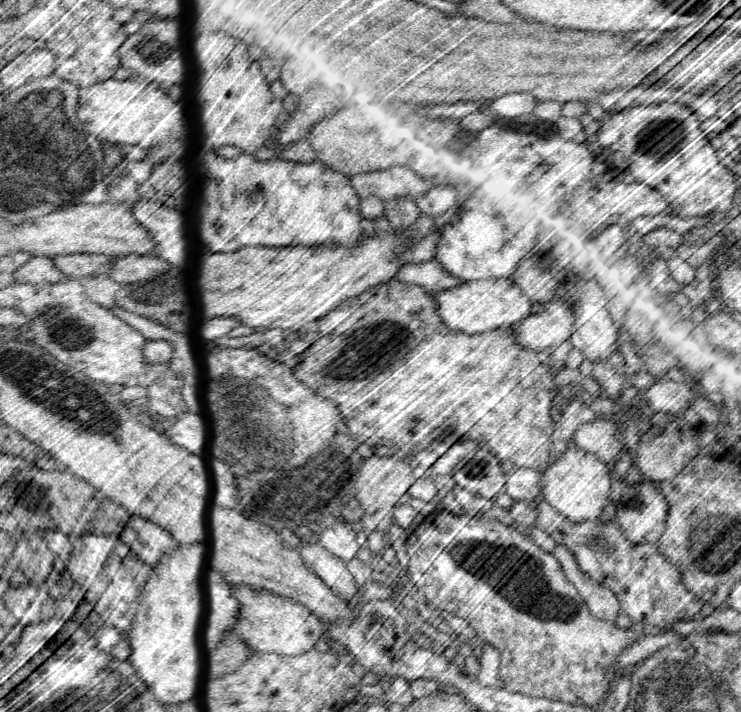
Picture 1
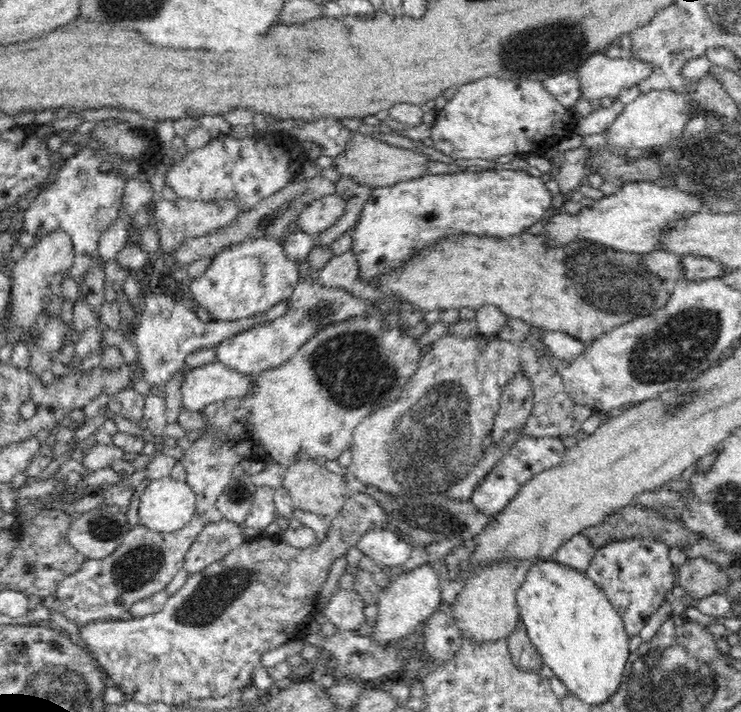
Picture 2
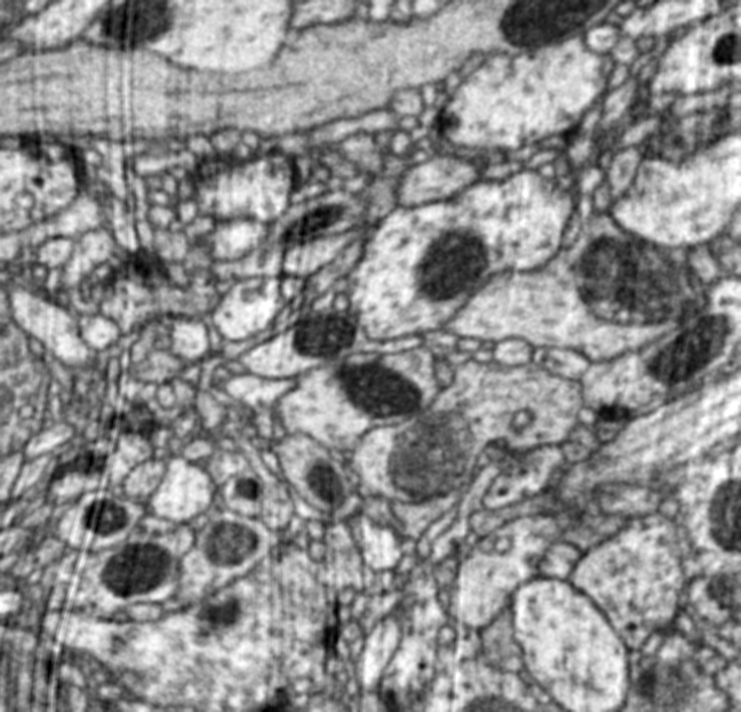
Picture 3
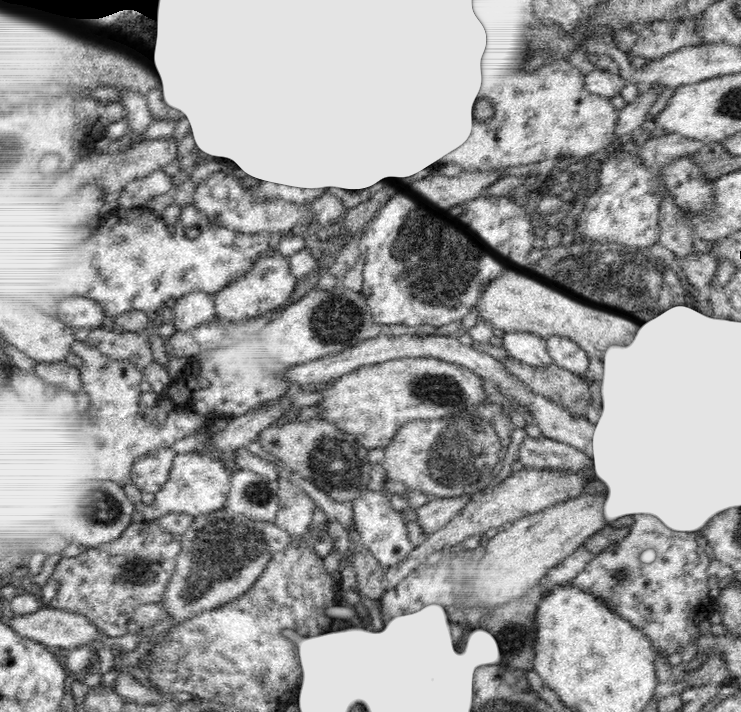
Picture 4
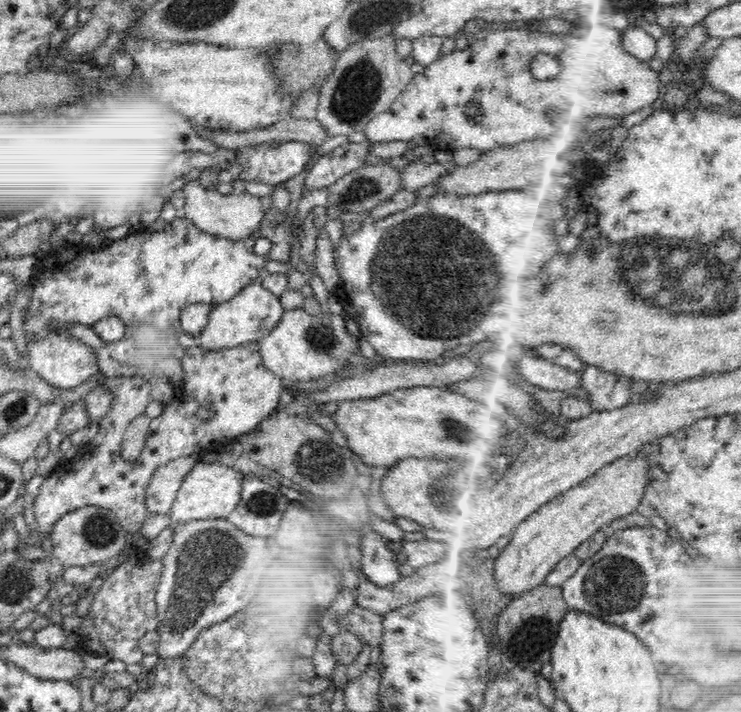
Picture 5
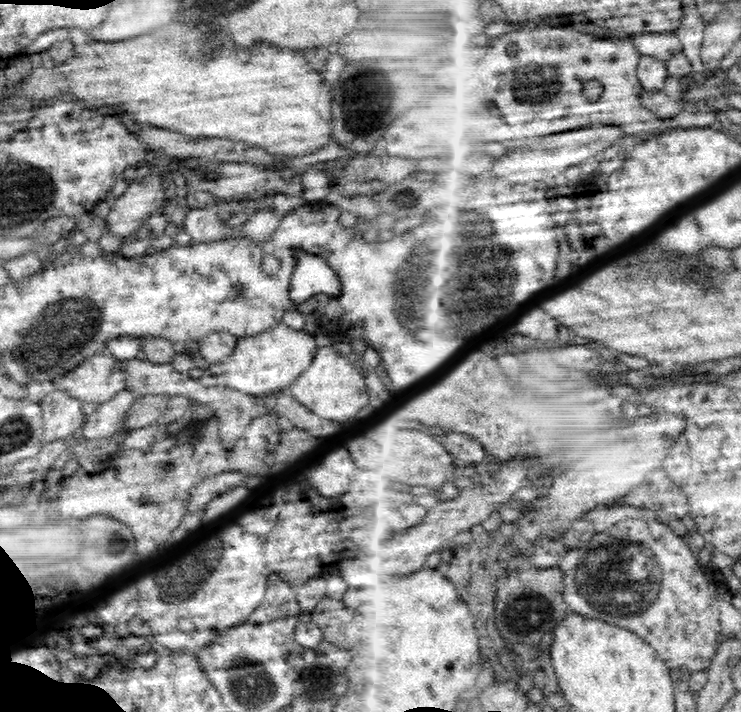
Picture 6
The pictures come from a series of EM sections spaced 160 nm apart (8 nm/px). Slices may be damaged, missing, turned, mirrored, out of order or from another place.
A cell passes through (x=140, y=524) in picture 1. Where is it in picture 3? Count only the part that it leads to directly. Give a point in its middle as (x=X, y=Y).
(x=562, y=558)

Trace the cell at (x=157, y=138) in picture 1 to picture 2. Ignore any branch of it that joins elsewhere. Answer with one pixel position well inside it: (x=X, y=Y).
(x=658, y=117)

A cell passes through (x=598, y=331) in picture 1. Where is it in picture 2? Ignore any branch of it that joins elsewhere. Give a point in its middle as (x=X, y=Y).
(x=168, y=332)

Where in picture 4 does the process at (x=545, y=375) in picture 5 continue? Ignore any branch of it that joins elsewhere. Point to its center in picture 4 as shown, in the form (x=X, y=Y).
(x=533, y=351)

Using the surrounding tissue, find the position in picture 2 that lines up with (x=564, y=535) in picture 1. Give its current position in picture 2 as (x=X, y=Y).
(x=169, y=553)

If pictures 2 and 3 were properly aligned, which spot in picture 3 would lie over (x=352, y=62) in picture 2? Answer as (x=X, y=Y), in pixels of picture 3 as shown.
(x=344, y=61)

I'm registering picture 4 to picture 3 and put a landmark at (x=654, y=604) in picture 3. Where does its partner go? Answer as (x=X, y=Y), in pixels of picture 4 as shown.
(x=671, y=593)

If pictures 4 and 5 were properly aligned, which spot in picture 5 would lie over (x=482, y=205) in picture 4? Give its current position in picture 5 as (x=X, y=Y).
(x=501, y=195)

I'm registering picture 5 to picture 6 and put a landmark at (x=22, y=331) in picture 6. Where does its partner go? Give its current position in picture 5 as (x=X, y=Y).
(x=23, y=315)

